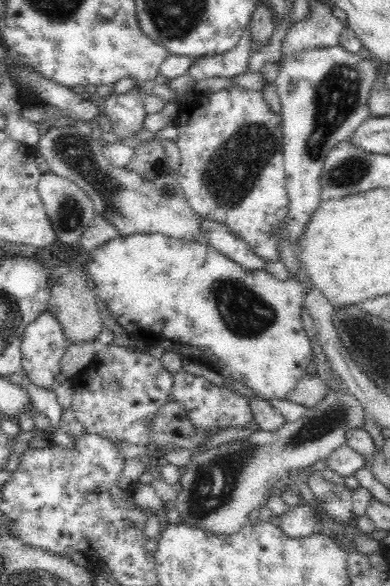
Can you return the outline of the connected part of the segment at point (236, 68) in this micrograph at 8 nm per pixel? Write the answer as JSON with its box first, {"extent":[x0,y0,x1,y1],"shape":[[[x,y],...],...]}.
{"extent":[188,27,252,84],"shape":[[[250,27],[245,29],[236,47],[218,55],[202,55],[188,67],[188,76],[195,80],[195,84],[209,77],[232,78],[245,74],[248,69],[248,58],[252,54],[250,49]]]}

